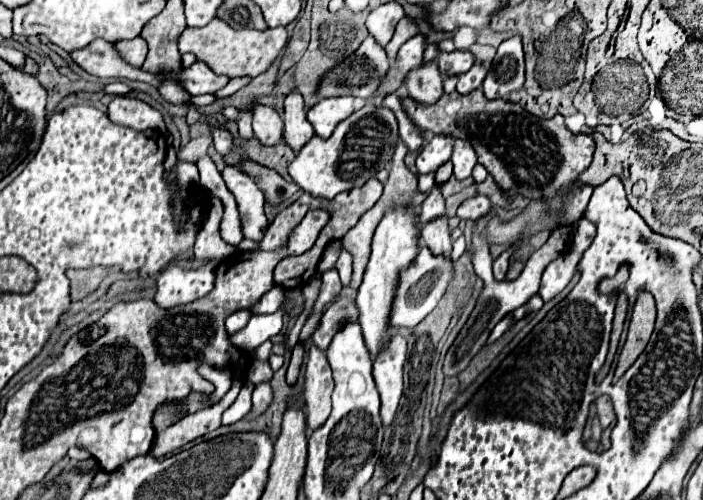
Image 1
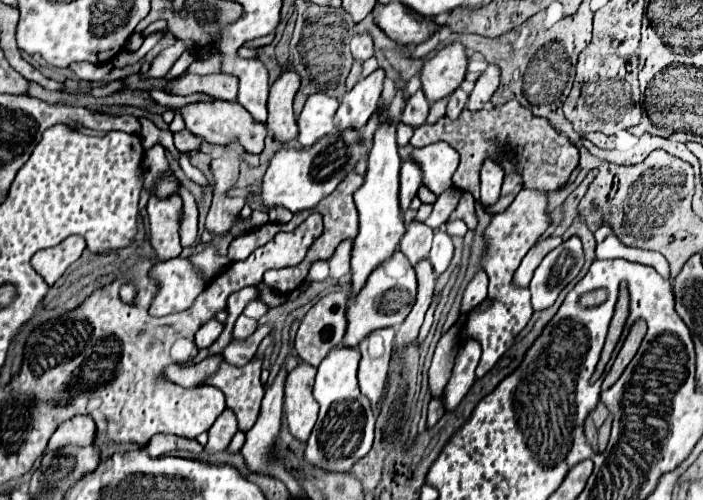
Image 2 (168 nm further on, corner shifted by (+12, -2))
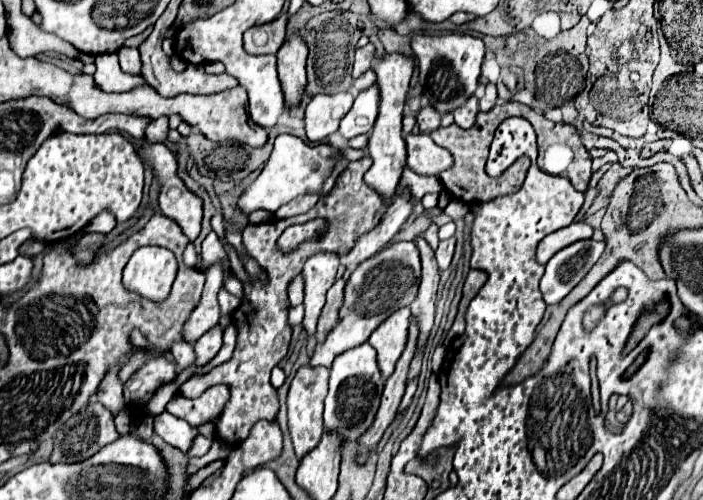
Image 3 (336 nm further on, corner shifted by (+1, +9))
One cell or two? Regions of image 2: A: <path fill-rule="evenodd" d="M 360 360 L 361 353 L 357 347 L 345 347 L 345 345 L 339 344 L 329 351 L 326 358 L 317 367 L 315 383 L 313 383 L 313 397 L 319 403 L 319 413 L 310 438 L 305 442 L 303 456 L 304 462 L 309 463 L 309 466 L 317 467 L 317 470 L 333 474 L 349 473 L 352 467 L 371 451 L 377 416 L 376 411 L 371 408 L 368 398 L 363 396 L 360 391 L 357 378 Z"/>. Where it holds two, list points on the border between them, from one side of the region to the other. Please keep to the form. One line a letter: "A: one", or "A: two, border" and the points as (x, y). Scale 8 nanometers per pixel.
A: one

